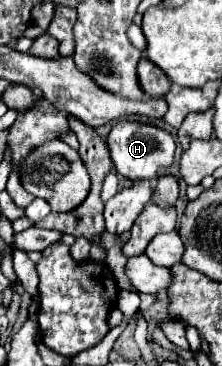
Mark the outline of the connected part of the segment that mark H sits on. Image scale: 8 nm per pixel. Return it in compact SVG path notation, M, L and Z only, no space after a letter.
M119 121L113 125L109 137L107 137L109 149L111 149L111 159L119 175L131 179L131 181L143 181L143 179L155 179L159 173L173 163L173 153L175 153L175 141L173 137L157 127L135 123L135 121Z

